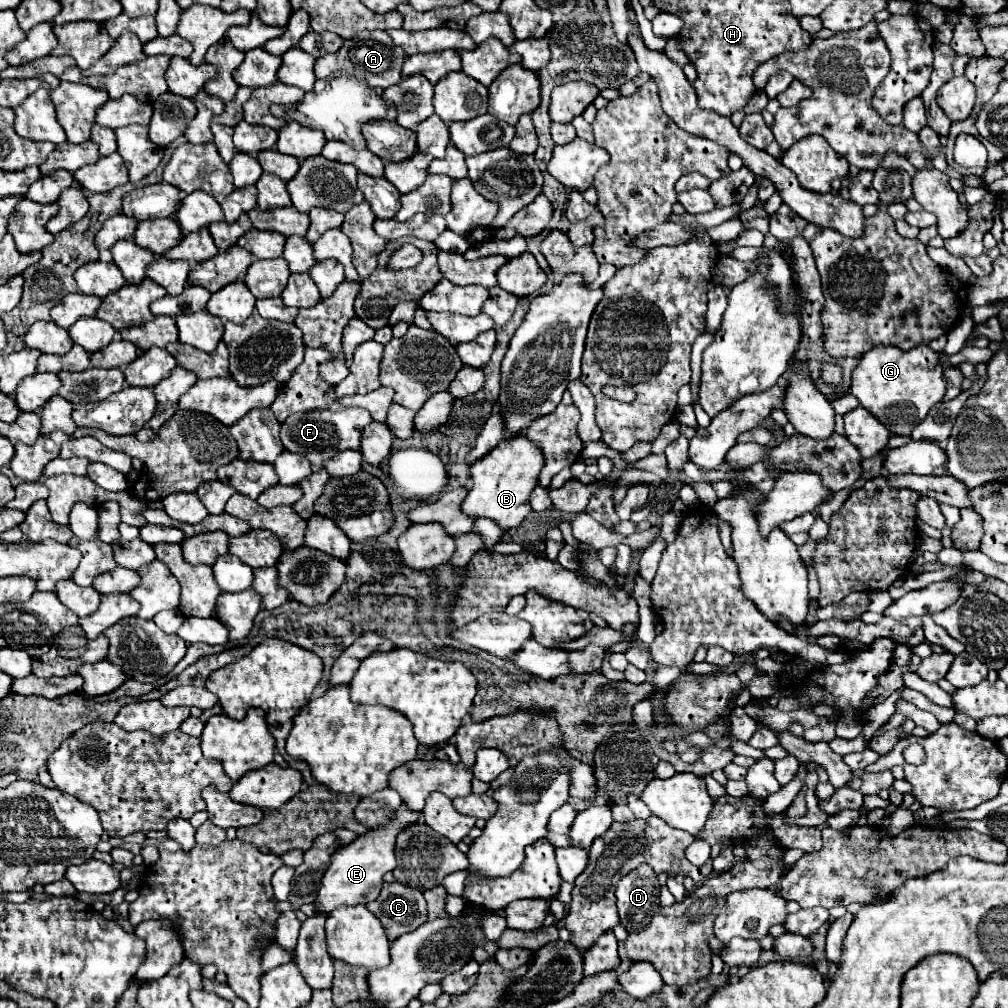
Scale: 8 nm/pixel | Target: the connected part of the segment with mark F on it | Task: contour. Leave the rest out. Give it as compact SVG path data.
M340 404L326 408L326 410L310 410L310 412L298 412L286 418L280 428L280 440L288 452L304 454L308 462L312 464L312 472L322 470L324 460L336 456L344 450L360 450L360 438L362 428L366 428L372 422L372 416L364 408L344 408Z

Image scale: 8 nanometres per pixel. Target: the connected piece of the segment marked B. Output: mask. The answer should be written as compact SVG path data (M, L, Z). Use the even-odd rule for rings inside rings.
M520 434L520 438L504 438L494 450L490 450L480 462L470 468L472 488L462 502L462 512L474 518L490 518L504 530L520 526L520 522L532 512L530 494L538 486L538 474L544 466L540 448Z

